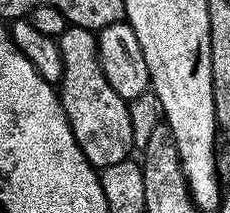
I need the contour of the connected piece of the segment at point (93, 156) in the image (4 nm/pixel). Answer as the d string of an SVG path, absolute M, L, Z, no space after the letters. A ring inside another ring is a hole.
M70 25L57 39L63 52L63 76L59 83L61 107L65 109L71 132L87 160L95 168L119 164L134 149L129 102L111 88L100 64L98 35L82 26Z

